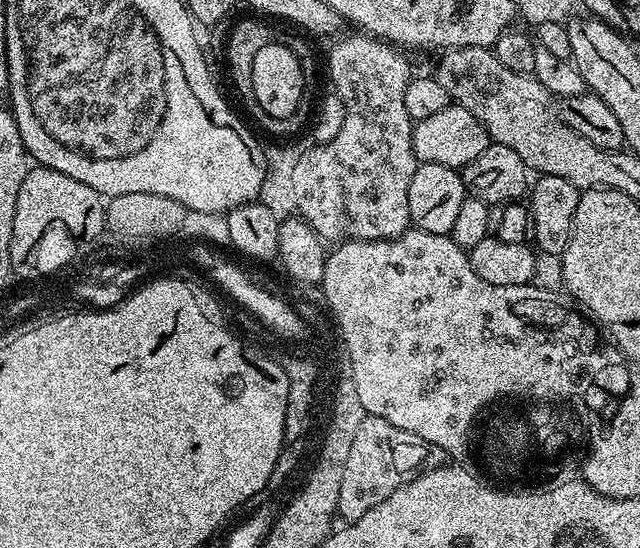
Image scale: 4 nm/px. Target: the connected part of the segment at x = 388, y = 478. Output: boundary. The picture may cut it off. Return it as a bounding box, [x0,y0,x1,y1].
[338,416,429,523]

